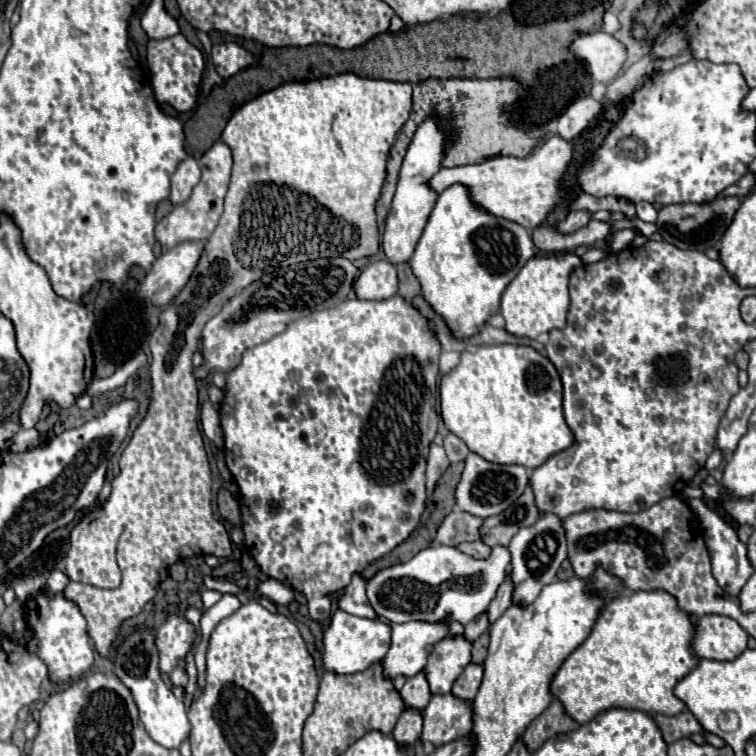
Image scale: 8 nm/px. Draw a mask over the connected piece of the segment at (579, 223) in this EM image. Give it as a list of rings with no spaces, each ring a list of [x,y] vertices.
[[[571,211],[567,215],[567,219],[563,219],[563,221],[557,223],[557,229],[561,233],[573,233],[573,231],[585,227],[591,221],[591,215],[593,215],[591,211]]]

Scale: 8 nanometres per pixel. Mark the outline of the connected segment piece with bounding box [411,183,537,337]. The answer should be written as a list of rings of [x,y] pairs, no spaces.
[[[455,183],[439,195],[435,209],[431,211],[431,217],[411,257],[411,267],[421,283],[423,297],[431,303],[431,307],[439,315],[445,317],[449,329],[457,337],[471,337],[485,325],[487,317],[499,309],[505,287],[513,281],[519,269],[535,255],[537,255],[537,247],[533,247],[531,235],[527,233],[525,227],[487,213],[483,207],[475,205],[469,187]]]

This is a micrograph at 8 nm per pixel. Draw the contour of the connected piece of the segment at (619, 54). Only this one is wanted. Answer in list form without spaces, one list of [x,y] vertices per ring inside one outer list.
[[[589,33],[579,35],[571,45],[571,51],[585,59],[595,81],[613,81],[625,65],[627,49],[611,33]]]

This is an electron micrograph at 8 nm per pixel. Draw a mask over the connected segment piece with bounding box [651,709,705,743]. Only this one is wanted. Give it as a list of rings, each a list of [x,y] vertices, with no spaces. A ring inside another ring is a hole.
[[[687,709],[675,717],[667,717],[667,715],[651,715],[651,717],[657,723],[665,743],[673,743],[673,741],[679,741],[683,737],[691,737],[693,733],[701,733],[701,735],[705,733],[701,723]]]

